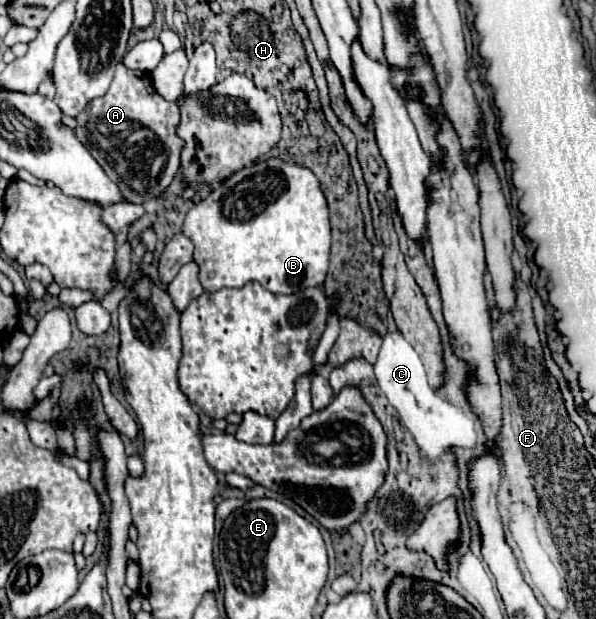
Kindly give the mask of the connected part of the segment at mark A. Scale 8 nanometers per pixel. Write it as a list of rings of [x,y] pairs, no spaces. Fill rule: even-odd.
[[[123,62],[117,64],[113,82],[105,96],[91,100],[85,110],[77,114],[75,134],[89,154],[101,164],[107,176],[117,182],[125,200],[143,204],[159,196],[179,170],[179,154],[183,140],[175,134],[179,124],[179,106],[157,96],[149,72],[131,70]],[[143,132],[143,140],[131,140],[131,136]],[[157,160],[157,172],[151,172]]]

